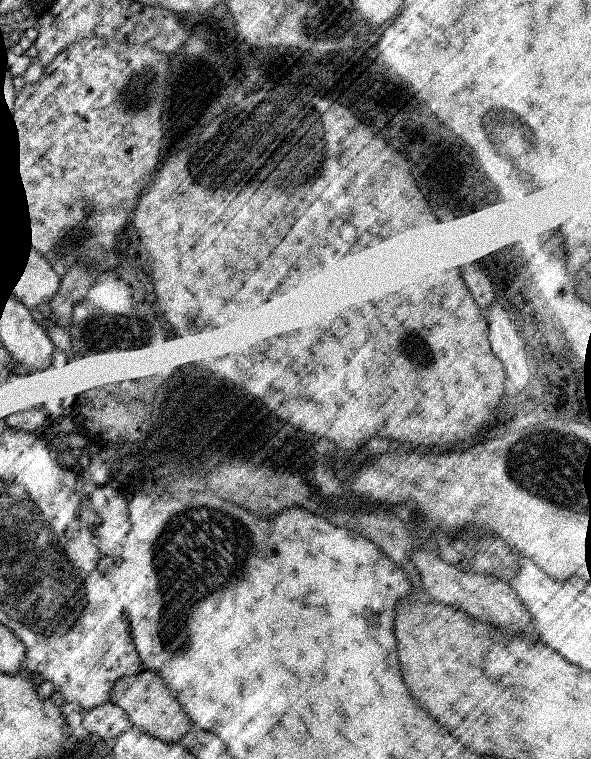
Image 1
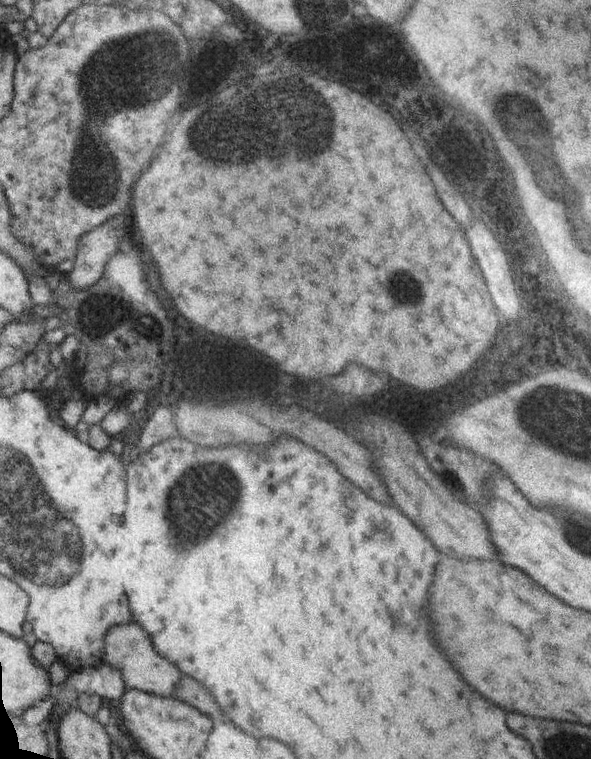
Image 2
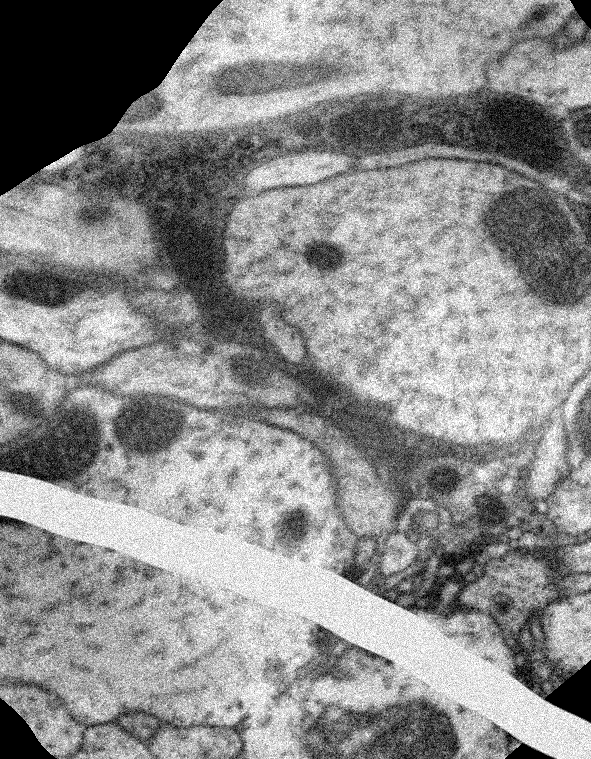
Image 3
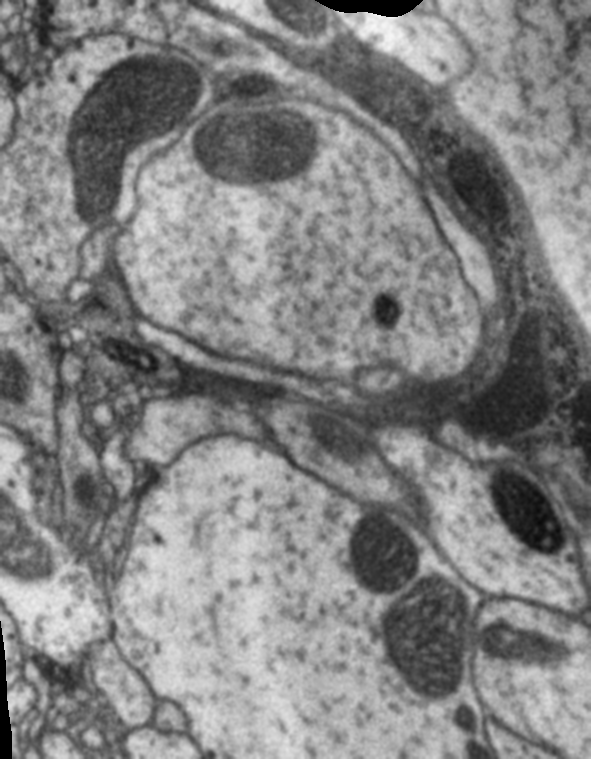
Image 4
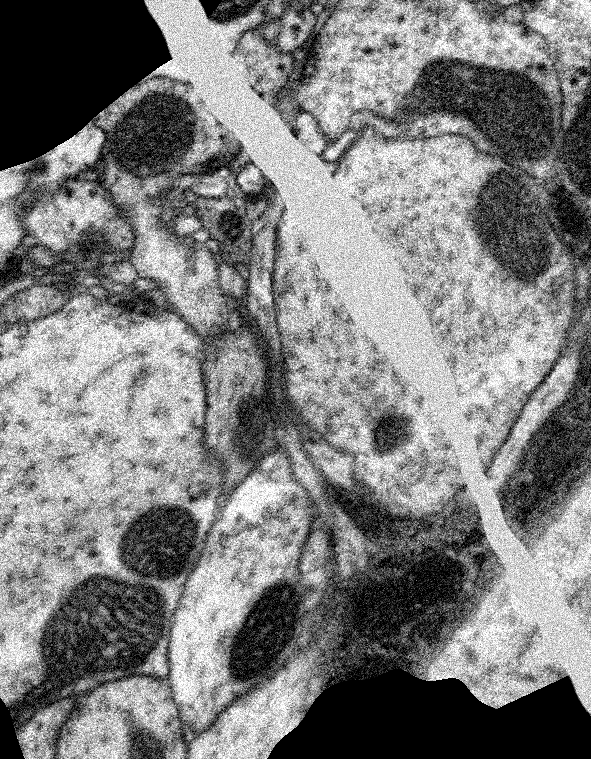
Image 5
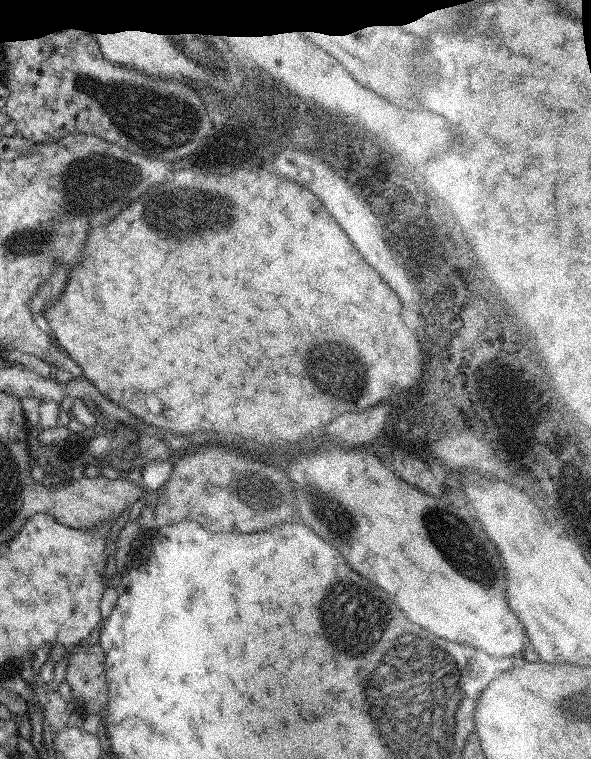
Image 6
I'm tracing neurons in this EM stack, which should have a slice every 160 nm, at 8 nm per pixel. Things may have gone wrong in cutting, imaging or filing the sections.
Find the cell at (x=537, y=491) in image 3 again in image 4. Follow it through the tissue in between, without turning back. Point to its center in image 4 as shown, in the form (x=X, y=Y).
(x=95, y=254)

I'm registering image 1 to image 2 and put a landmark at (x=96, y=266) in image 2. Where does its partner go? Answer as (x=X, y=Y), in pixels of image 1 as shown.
(x=89, y=280)

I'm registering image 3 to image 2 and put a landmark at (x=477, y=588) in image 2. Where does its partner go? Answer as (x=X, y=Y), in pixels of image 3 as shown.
(x=40, y=400)

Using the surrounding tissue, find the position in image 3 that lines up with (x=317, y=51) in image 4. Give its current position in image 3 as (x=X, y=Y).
(x=577, y=146)

